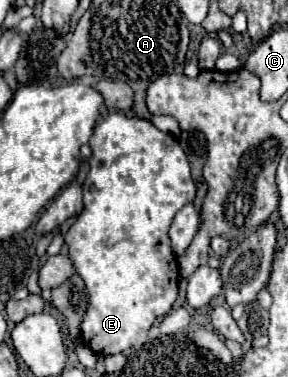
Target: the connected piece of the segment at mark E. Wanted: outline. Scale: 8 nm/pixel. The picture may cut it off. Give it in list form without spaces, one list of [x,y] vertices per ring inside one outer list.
[[[111,113],[95,127],[89,145],[93,157],[83,185],[85,211],[67,231],[65,243],[69,245],[69,257],[75,263],[75,269],[89,291],[89,309],[81,323],[83,339],[95,353],[115,355],[141,347],[147,341],[149,327],[157,317],[169,313],[179,295],[179,263],[169,243],[169,227],[173,215],[195,199],[197,187],[191,179],[187,155],[177,139],[159,131],[151,121]]]

